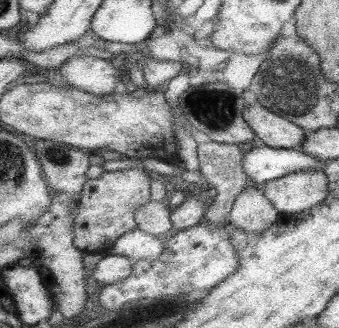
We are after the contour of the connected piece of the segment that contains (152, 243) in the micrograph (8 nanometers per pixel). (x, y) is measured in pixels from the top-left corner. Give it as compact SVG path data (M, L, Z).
M135 227L135 229L129 229L127 233L119 235L109 247L108 253L136 261L139 261L139 259L153 261L163 251L163 240L162 237L153 237L153 235L143 233Z

